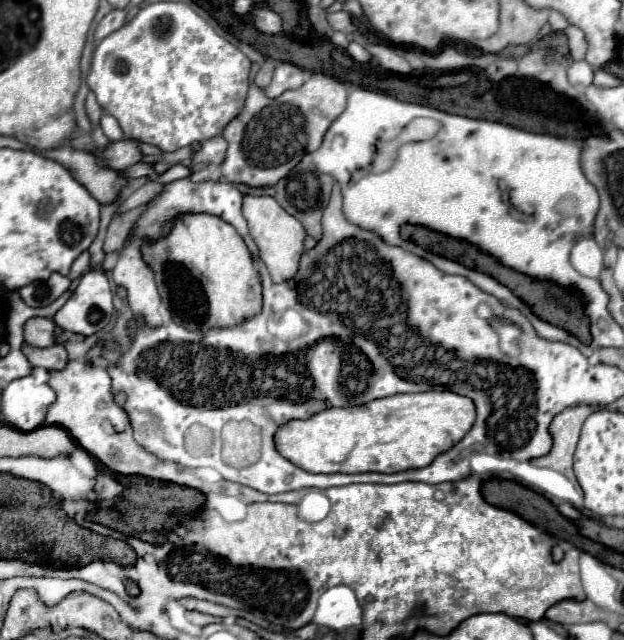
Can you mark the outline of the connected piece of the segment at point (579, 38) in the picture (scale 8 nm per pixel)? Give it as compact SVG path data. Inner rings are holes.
M569 25L565 31L563 31L569 39L569 49L571 49L571 57L575 61L581 61L585 57L585 51L587 51L587 43L585 43L585 37L583 37L583 31L579 31L577 27Z

